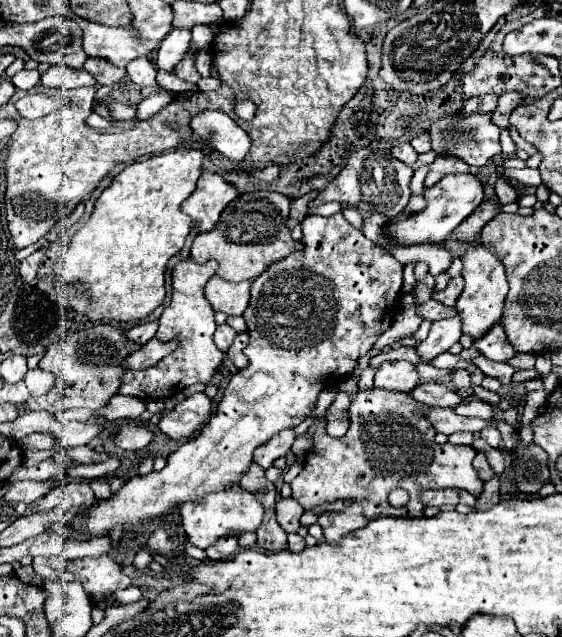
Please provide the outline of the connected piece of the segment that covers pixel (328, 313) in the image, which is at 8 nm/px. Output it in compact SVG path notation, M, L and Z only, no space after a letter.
M341 211L329 217L307 215L301 221L301 229L305 245L301 251L301 265L293 271L285 271L283 261L279 261L251 281L251 301L243 313L251 337L243 351L249 359L249 367L231 377L215 415L211 415L211 419L201 427L197 437L183 443L167 457L167 465L159 473L153 471L149 475L129 479L109 501L101 501L89 509L85 517L75 517L71 521L73 527L89 533L91 537L107 535L113 525L123 525L123 529L129 531L177 511L183 501L225 489L229 483L237 481L243 471L247 471L253 461L255 447L267 443L283 429L297 427L305 419L309 407L317 401L317 395L343 375L349 375L357 367L359 357L365 355L379 335L393 325L393 313L389 311L395 307L403 287L403 265L347 223Z

